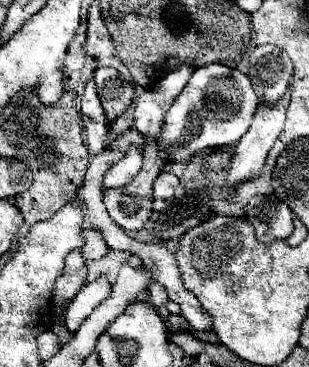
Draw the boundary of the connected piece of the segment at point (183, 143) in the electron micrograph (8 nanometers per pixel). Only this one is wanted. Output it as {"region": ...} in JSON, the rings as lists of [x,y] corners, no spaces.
{"region":[[[219,63],[199,67],[167,111],[157,147],[165,151],[167,163],[187,163],[205,147],[235,145],[247,133],[257,103],[251,79],[245,73]]]}

